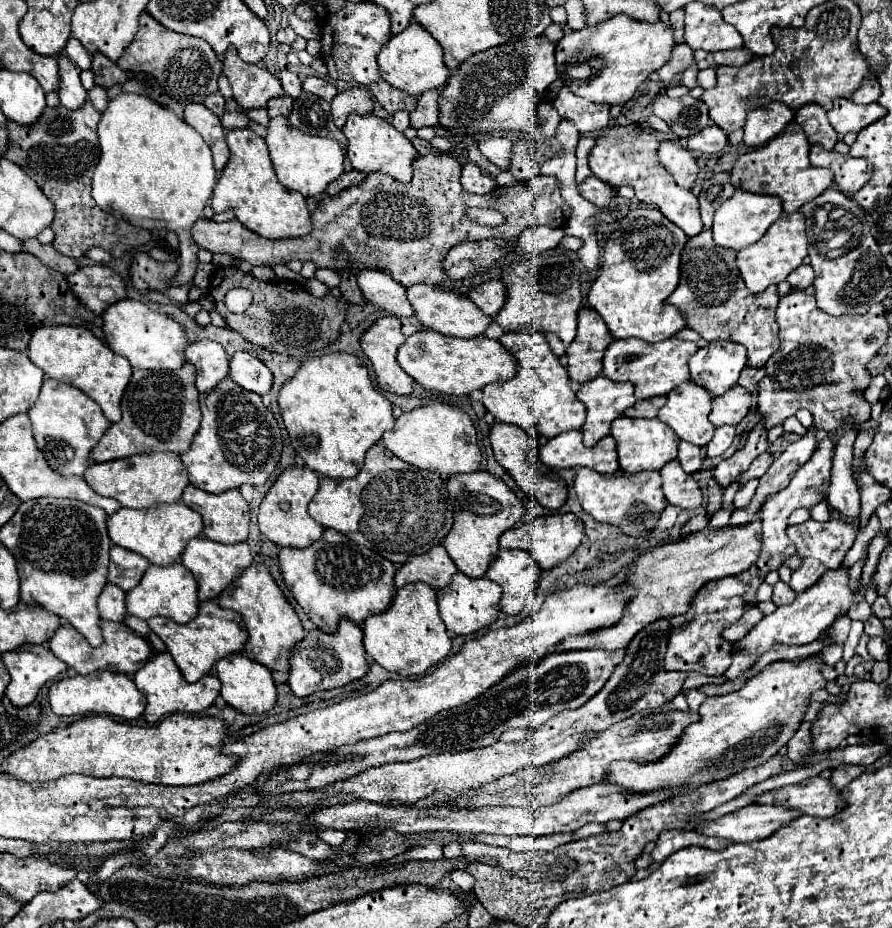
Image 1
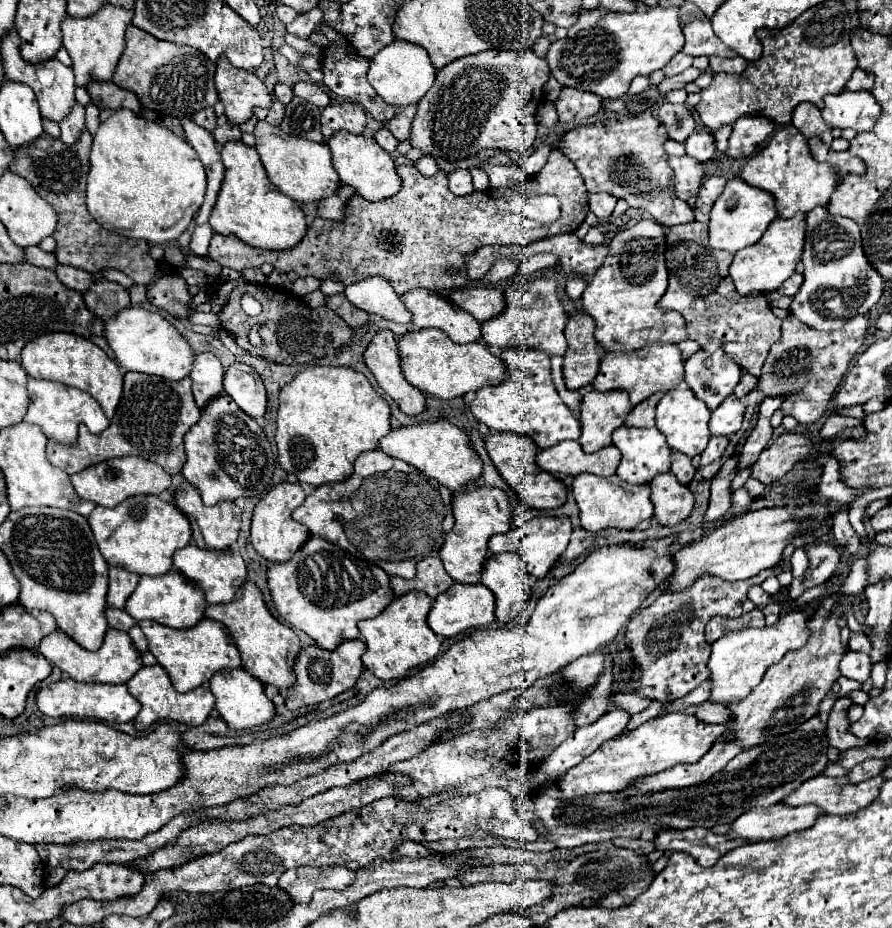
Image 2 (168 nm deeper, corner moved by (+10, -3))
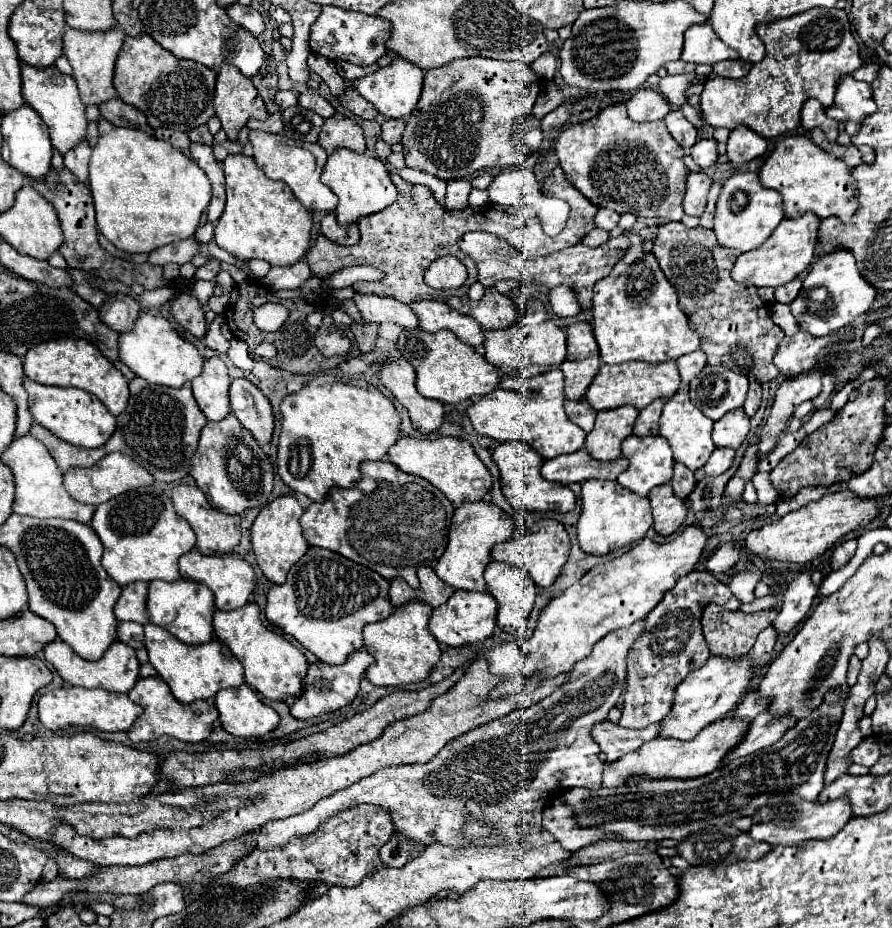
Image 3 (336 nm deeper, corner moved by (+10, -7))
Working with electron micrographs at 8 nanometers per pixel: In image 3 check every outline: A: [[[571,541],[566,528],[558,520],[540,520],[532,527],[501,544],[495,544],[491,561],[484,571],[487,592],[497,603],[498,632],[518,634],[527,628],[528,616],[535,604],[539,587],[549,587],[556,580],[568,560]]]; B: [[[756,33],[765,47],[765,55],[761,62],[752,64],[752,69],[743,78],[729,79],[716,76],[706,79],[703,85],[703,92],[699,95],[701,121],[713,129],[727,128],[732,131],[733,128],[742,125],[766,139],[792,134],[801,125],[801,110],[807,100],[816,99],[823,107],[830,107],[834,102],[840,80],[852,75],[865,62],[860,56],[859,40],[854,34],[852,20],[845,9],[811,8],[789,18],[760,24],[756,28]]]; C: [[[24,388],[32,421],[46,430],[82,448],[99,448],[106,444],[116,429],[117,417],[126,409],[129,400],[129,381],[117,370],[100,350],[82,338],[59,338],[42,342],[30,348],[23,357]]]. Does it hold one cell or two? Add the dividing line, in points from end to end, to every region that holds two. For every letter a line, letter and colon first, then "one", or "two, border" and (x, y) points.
A: two, border (491, 561), (506, 561), (524, 568), (538, 587)
B: one
C: two, border (25, 377), (43, 384), (79, 387), (91, 393), (116, 417)

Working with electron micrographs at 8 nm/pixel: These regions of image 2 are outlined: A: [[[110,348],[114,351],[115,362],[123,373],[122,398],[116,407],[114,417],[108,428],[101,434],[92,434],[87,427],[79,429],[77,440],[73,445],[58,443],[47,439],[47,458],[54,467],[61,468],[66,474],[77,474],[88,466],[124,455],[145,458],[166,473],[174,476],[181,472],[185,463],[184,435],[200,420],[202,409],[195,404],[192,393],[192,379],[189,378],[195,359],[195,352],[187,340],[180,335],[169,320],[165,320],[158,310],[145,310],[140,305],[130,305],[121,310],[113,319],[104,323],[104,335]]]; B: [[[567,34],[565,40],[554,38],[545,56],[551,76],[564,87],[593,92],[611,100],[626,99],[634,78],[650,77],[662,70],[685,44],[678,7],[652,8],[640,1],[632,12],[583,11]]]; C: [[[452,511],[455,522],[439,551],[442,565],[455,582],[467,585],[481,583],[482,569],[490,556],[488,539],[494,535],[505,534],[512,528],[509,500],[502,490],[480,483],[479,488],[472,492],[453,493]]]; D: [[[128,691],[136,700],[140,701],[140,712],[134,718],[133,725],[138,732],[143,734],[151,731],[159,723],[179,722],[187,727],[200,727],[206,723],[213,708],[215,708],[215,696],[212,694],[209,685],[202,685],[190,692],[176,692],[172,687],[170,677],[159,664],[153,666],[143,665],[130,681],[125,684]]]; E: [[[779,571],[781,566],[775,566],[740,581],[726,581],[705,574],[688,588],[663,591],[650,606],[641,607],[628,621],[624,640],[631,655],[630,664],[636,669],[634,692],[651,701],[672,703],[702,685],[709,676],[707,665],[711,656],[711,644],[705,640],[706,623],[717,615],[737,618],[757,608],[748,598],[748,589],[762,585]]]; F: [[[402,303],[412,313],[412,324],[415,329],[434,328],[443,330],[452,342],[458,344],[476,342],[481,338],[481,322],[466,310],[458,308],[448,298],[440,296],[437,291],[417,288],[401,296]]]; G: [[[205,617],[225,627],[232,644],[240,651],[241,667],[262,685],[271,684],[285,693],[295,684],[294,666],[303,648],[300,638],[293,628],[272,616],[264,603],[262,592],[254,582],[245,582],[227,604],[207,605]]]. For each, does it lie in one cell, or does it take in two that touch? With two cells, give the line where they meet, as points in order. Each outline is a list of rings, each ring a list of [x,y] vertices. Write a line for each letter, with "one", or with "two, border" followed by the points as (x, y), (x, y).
A: two, border (124, 372), (126, 370), (140, 371), (170, 380), (188, 377)
B: one
C: one
D: one
E: one
F: one
G: one

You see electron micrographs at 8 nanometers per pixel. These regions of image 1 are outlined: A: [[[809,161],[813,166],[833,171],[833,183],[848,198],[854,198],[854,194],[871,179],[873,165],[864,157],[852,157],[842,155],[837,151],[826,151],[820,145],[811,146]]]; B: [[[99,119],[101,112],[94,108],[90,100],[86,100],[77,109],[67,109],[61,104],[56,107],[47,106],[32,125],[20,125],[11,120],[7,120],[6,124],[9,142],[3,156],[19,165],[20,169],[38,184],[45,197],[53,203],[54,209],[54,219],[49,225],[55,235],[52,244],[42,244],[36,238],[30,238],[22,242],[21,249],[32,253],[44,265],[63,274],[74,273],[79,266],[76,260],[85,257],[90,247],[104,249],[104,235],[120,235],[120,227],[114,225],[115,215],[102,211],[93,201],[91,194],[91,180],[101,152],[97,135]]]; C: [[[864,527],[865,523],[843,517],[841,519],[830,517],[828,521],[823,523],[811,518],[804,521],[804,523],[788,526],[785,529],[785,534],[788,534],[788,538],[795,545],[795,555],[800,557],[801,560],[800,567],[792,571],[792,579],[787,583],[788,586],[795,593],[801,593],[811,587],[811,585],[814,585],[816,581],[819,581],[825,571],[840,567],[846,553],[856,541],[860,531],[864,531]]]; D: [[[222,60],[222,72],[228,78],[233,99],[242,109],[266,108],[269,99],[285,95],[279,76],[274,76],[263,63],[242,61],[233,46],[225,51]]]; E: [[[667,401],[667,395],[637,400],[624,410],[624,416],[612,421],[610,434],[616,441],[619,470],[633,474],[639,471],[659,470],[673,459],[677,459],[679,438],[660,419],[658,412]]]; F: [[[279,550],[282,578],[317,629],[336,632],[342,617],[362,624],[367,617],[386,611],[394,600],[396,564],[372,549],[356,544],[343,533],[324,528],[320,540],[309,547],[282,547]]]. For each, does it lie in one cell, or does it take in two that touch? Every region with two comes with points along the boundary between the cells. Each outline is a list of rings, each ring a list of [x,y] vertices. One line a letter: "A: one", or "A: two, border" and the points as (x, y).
A: one
B: two, border (50, 244), (59, 252), (76, 259)
C: one
D: one
E: two, border (624, 416), (640, 417), (656, 418)
F: one

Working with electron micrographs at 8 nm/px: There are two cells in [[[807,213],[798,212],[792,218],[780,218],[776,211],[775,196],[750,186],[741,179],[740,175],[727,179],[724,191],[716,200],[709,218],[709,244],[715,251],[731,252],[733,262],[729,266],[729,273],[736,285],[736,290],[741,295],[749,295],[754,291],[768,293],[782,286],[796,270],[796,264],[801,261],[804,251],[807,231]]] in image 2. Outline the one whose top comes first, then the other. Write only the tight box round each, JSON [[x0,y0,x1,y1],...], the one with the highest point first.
[[709,175,778,253],[729,212,807,295]]

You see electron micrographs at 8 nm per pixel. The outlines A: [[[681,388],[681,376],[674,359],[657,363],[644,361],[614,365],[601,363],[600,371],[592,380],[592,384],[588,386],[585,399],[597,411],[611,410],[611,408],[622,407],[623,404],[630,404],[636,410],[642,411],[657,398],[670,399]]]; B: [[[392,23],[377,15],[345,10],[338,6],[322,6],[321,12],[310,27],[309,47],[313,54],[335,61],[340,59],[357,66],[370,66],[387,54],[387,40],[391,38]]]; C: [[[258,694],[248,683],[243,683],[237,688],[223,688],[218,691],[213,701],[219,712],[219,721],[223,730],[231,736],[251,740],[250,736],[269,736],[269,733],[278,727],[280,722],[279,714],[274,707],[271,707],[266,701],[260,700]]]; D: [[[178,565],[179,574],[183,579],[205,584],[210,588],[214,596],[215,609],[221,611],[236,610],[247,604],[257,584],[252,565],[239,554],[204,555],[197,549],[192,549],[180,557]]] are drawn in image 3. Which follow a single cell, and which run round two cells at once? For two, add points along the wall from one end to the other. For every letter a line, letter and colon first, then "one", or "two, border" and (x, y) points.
A: one
B: one
C: one
D: one

